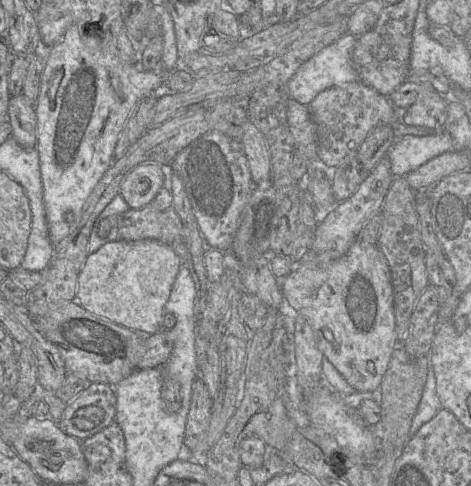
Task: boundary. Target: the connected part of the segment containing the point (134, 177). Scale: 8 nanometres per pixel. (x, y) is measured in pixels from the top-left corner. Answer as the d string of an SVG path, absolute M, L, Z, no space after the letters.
M139 164L125 176L119 194L131 209L140 209L152 203L163 185L164 173L161 165Z

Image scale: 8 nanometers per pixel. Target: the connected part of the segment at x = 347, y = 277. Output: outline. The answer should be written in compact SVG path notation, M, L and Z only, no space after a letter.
M356 240L347 253L337 259L323 259L309 250L295 263L293 270L279 280L279 287L287 305L307 319L315 333L318 348L346 382L356 392L379 392L398 340L391 272L378 246Z

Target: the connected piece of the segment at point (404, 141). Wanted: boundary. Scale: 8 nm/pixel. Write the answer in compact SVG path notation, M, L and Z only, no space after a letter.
M445 130L426 135L407 135L396 139L387 153L393 177L405 176L430 159L453 150L452 139Z

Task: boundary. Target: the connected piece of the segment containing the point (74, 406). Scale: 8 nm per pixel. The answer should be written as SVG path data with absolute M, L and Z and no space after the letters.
M92 382L72 401L65 403L58 426L68 436L83 441L115 421L116 403L114 387Z

